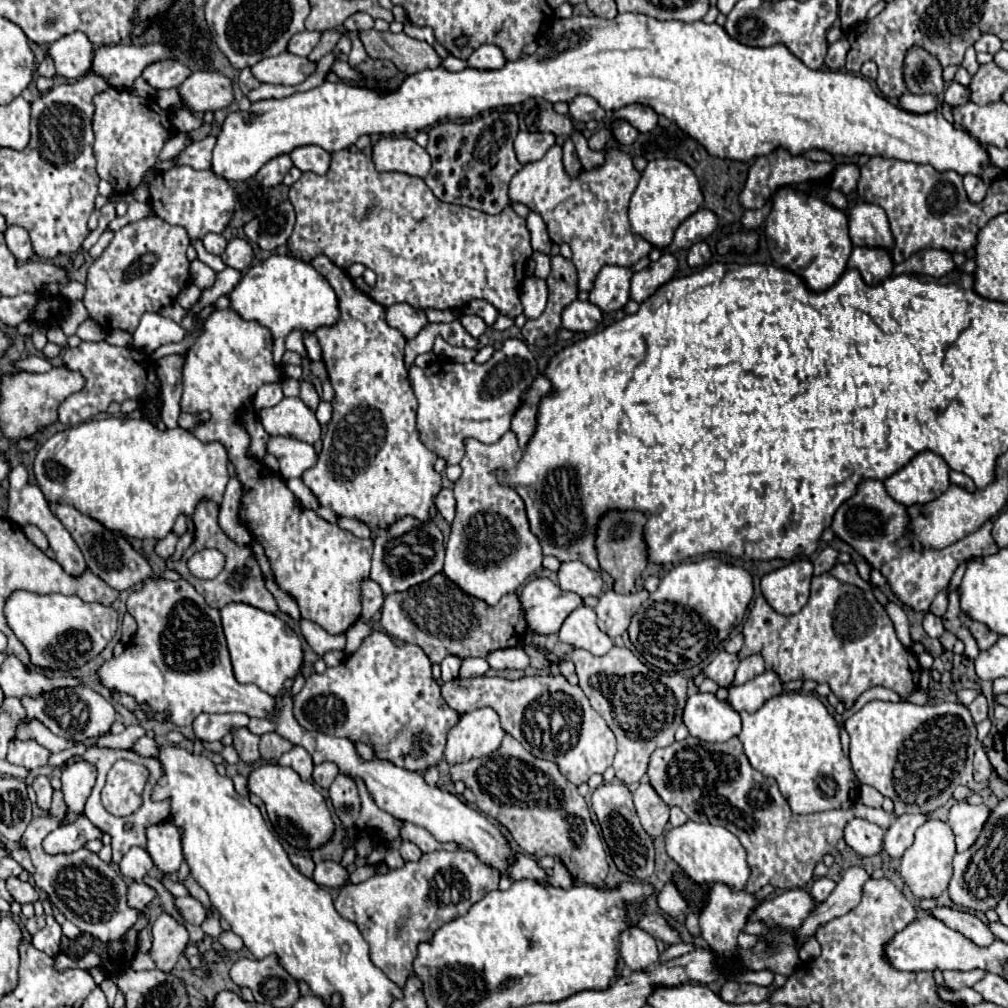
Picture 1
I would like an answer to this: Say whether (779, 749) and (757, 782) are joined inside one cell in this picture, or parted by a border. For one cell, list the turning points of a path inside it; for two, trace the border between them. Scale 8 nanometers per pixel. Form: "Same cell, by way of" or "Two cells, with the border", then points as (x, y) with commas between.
Two cells, with the border (738, 736), (750, 764), (757, 771), (763, 773), (765, 777), (775, 779), (791, 811), (795, 815), (801, 815)

